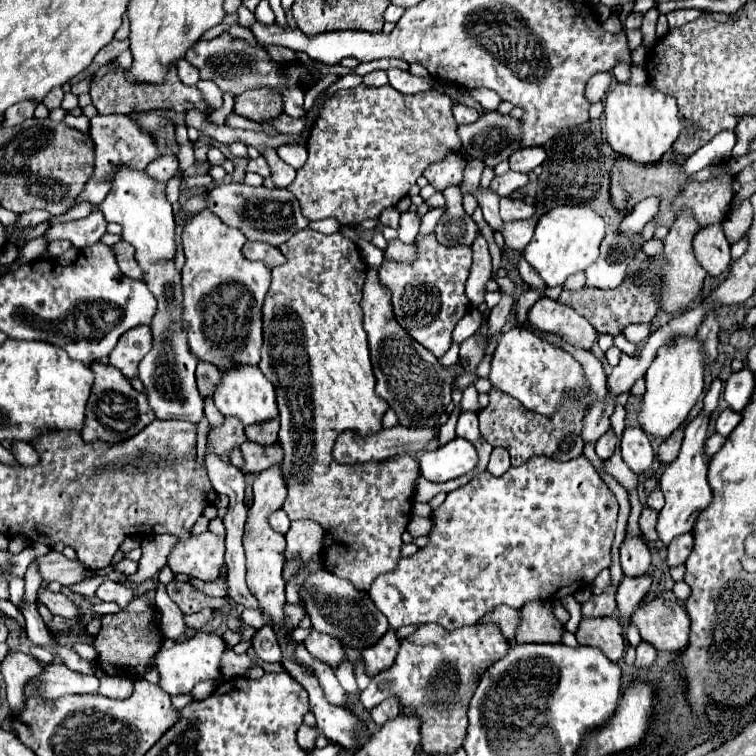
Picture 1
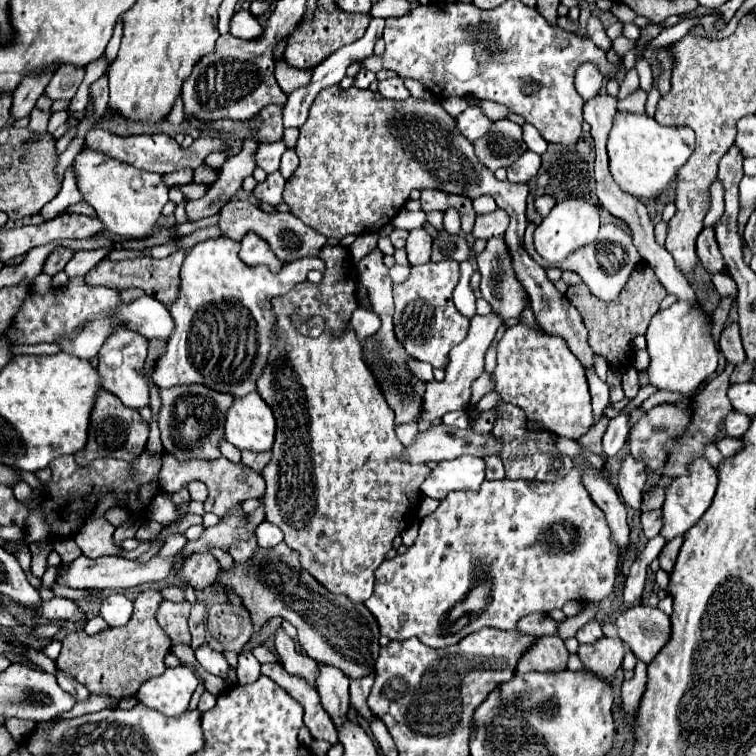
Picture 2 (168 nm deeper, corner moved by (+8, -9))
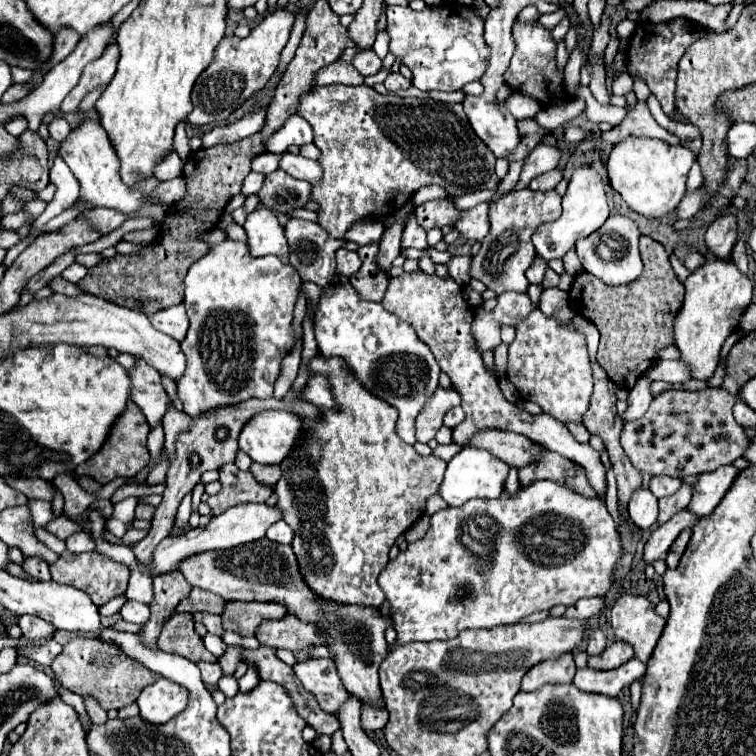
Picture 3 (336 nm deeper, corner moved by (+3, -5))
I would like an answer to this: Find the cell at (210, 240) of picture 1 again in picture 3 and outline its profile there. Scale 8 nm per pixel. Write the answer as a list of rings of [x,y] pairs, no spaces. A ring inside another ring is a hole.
[[[224,241],[214,245],[208,255],[198,259],[184,279],[184,305],[190,317],[190,329],[182,341],[182,351],[186,355],[186,373],[178,381],[178,397],[184,403],[184,413],[192,419],[216,411],[220,407],[238,405],[252,397],[266,399],[274,391],[274,383],[280,377],[280,367],[284,355],[296,343],[296,333],[292,329],[294,305],[300,291],[300,277],[292,265],[282,263],[276,255],[252,257],[246,243]]]

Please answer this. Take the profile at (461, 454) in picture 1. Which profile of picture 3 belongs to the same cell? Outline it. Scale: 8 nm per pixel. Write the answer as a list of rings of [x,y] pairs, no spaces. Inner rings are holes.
[[[464,447],[462,451],[458,451],[448,461],[448,469],[446,469],[446,475],[444,475],[444,481],[442,481],[442,487],[440,487],[440,497],[450,507],[460,507],[468,499],[474,499],[474,497],[498,499],[502,495],[502,491],[504,491],[504,483],[506,483],[508,471],[510,471],[510,465],[504,463],[502,459],[494,457],[490,451]]]

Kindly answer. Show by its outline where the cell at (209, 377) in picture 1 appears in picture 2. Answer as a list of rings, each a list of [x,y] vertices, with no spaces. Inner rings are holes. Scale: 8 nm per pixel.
[[[179,385],[169,389],[159,389],[163,407],[159,411],[159,429],[165,451],[175,453],[175,457],[195,457],[195,459],[219,459],[219,441],[223,437],[223,413],[231,405],[231,393],[219,393],[207,389],[205,385]]]

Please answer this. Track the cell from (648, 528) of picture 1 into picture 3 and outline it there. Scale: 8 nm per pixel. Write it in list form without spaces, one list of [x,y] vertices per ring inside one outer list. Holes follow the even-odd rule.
[[[682,483],[682,487],[670,495],[670,497],[662,497],[660,499],[660,515],[658,515],[658,523],[666,523],[674,513],[678,513],[680,509],[684,509],[692,499],[692,485],[690,483]]]

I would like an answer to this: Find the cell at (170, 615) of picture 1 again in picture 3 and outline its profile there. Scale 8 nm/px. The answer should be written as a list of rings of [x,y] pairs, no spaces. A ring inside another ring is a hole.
[[[200,661],[200,663],[196,663],[196,665],[198,665],[198,669],[202,671],[202,681],[204,681],[206,685],[216,685],[218,679],[222,677],[222,669],[220,669],[220,665],[204,663],[204,661]]]

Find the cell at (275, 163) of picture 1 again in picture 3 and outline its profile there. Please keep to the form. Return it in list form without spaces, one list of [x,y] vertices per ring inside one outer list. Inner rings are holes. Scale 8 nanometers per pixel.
[[[282,169],[266,175],[262,189],[258,191],[260,203],[272,209],[274,213],[288,215],[294,209],[306,207],[312,195],[312,185],[308,181],[294,179]]]

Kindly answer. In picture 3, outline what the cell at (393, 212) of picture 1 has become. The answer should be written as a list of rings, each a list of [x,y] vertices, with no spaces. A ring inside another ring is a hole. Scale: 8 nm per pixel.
[[[414,215],[408,219],[408,225],[406,225],[406,229],[404,229],[404,235],[402,235],[402,247],[404,247],[404,249],[408,249],[408,247],[426,249],[426,247],[428,247],[426,231],[422,231],[420,225],[416,225]]]

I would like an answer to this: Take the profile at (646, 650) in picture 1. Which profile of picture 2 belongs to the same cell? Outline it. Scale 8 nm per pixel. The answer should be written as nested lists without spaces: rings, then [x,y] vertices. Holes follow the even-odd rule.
[[[637,661],[633,673],[635,673],[633,679],[623,681],[621,688],[623,707],[625,707],[625,711],[627,711],[629,715],[639,707],[641,695],[645,693],[645,683],[647,683],[647,665],[641,663],[641,661]]]

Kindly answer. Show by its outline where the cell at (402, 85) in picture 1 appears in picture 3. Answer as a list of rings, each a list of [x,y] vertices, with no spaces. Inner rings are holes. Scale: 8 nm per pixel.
[[[390,73],[390,75],[386,77],[384,85],[386,85],[388,91],[394,93],[394,91],[400,91],[400,89],[408,89],[412,83],[410,83],[406,77],[402,77],[400,73]]]

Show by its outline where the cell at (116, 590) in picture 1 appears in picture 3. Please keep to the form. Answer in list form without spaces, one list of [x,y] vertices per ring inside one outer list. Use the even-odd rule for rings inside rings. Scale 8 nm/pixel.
[[[128,601],[124,605],[124,609],[120,611],[122,619],[124,621],[130,621],[130,623],[146,623],[148,617],[150,617],[150,607],[144,605],[144,603],[138,603],[138,601]]]

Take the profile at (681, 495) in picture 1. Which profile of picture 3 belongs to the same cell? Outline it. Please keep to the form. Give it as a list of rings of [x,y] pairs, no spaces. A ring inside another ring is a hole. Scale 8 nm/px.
[[[724,465],[712,473],[704,473],[694,483],[694,495],[688,505],[698,517],[708,517],[718,507],[726,491],[732,487],[732,481],[738,477],[738,469],[734,465]]]

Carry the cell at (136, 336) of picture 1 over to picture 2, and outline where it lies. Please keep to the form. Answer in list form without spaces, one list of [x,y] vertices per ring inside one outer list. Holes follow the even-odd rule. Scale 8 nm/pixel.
[[[119,329],[119,333],[115,333],[115,337],[111,337],[111,341],[107,341],[107,345],[103,345],[103,349],[99,351],[97,371],[103,389],[111,391],[121,399],[123,405],[133,409],[149,405],[149,387],[141,375],[145,357],[147,357],[147,339],[139,333],[131,333],[129,329]]]

